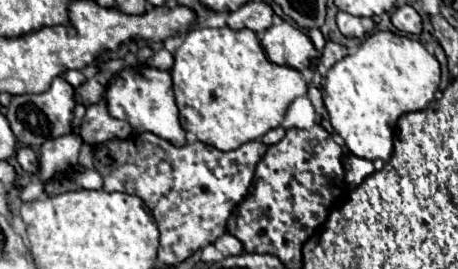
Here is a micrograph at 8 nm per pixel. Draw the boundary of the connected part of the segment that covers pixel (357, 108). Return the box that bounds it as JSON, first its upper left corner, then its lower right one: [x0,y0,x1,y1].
[324,31,441,161]

